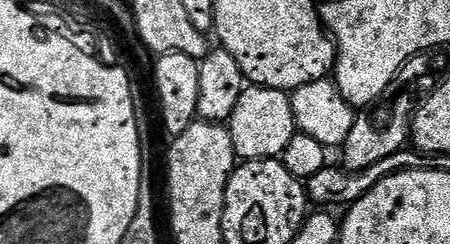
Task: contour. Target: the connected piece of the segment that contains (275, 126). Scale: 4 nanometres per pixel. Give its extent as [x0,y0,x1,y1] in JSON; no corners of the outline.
[228,86,296,161]

